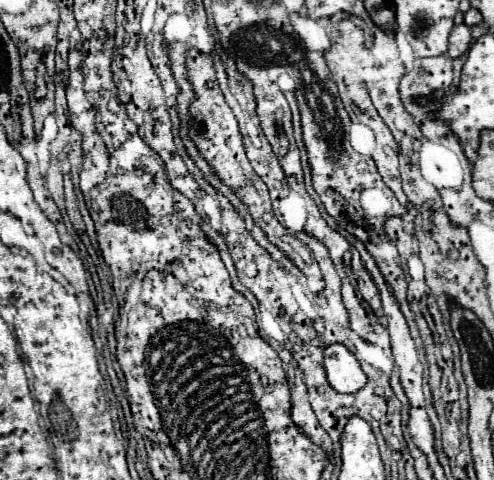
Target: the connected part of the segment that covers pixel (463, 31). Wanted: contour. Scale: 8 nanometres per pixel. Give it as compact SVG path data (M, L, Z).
M460 24L460 26L454 26L452 32L450 32L450 44L448 44L448 56L454 60L454 58L460 58L468 48L470 48L470 42L472 42L472 36L470 36L470 28L466 24Z

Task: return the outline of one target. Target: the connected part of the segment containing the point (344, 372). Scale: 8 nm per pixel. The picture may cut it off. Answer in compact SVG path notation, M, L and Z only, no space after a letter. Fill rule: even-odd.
M330 344L324 350L324 368L328 384L342 394L354 394L366 384L356 356L344 344Z

